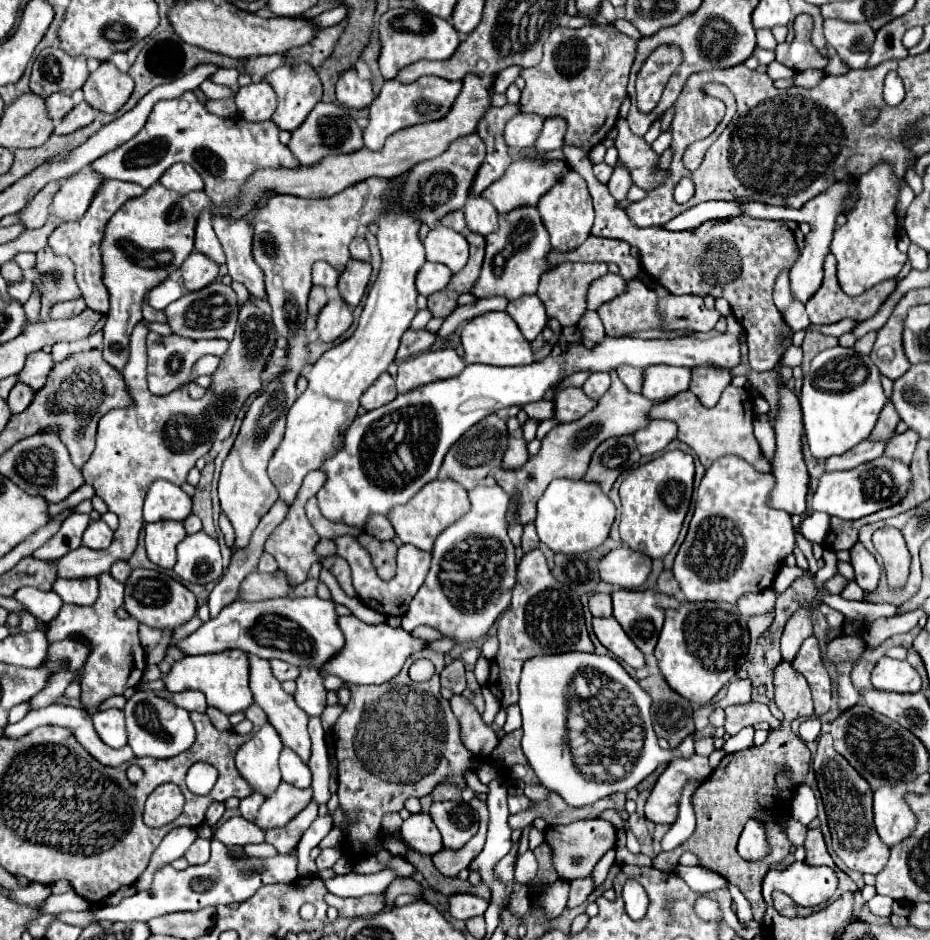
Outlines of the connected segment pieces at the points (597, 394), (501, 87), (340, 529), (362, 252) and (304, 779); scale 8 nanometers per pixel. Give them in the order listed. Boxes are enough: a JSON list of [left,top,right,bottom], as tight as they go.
[[582,373,610,399],[492,67,520,93],[306,497,362,539],[350,237,370,263],[280,747,312,787]]

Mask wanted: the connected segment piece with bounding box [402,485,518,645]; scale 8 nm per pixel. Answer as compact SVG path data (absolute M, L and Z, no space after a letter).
M478 485L468 495L472 503L470 513L438 535L430 573L402 617L404 631L412 633L416 627L428 625L452 639L454 645L478 641L488 635L496 619L508 609L518 575L506 523L510 495L500 485Z

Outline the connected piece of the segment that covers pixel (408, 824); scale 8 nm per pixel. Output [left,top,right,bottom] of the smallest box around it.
[400,813,444,855]

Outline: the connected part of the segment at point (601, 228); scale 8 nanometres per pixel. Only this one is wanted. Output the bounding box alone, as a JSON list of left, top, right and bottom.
[586,179,804,371]

